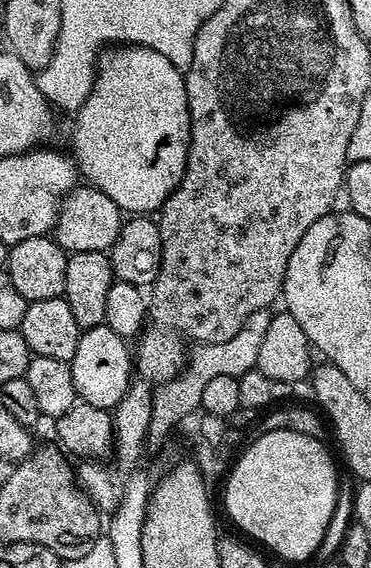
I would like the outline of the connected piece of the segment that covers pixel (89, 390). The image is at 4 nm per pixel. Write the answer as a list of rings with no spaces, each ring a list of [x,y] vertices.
[[[106,324],[83,331],[80,342],[76,342],[76,354],[68,361],[81,403],[113,410],[131,391],[132,348],[126,344],[129,344],[127,337],[114,333]]]

